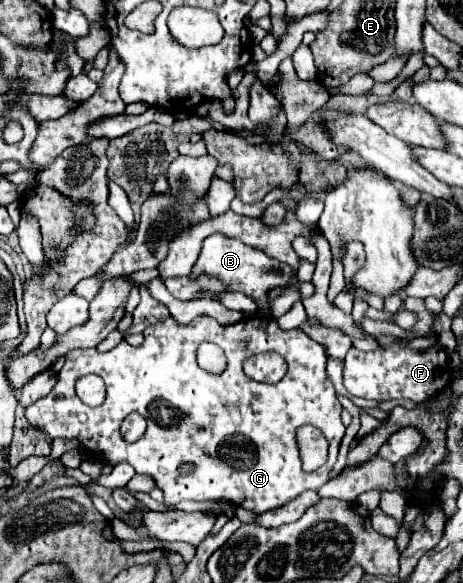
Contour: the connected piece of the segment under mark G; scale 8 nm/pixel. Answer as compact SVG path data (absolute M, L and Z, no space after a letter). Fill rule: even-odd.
M202 315L202 317L196 317L196 319L194 319L190 325L186 325L186 327L180 327L180 325L170 317L170 319L166 319L166 321L158 323L158 325L148 327L148 329L144 331L144 343L142 343L140 347L132 347L132 345L128 345L128 343L122 339L114 349L110 349L110 351L106 351L106 353L102 353L102 351L98 351L98 349L72 349L72 351L66 353L66 363L64 363L64 367L62 367L62 375L58 373L58 381L56 381L54 389L52 389L44 399L40 399L40 401L36 401L34 405L26 407L26 419L30 421L30 425L34 425L36 429L48 433L52 439L56 439L56 437L62 437L62 439L76 439L76 441L80 443L82 449L86 449L86 451L90 451L90 453L96 453L96 455L102 455L110 465L116 465L116 463L126 461L126 463L130 463L130 465L136 469L136 473L144 473L144 475L154 477L154 479L156 479L156 485L164 491L164 497L166 497L164 503L168 503L168 505L176 505L176 503L180 503L180 501L184 501L184 499L190 499L190 501L226 499L226 501L234 503L236 507L244 507L244 509L250 509L250 511L254 511L254 513L264 513L264 511L268 511L268 509L280 507L280 505L284 505L286 501L298 497L302 491L306 491L306 489L314 489L314 491L316 491L320 485L324 485L324 483L328 481L330 471L332 471L332 467L334 467L334 463L336 463L336 459L338 459L340 441L342 441L344 431L346 431L346 427L342 425L340 413L342 413L342 405L340 405L340 401L338 401L338 397L336 397L336 391L334 391L332 383L330 383L328 377L326 377L326 355L324 355L322 345L316 343L316 341L312 341L300 327L298 327L298 329L284 331L284 329L278 327L278 321L276 321L274 317L260 317L260 315L242 319L242 321L234 323L234 325L220 325L216 319L204 317L204 315ZM204 341L210 341L210 343L220 345L220 347L224 349L226 357L228 357L228 367L226 367L220 375L208 373L208 371L202 369L202 367L198 365L198 361L196 361L196 351L198 351L198 347L200 347ZM256 353L278 353L278 355L282 355L282 357L286 359L286 363L288 363L288 373L284 375L284 379L278 381L278 383L274 383L274 385L266 385L266 383L258 383L258 381L246 377L246 373L242 371L242 363L244 363L248 357L256 355ZM88 373L100 375L100 377L104 379L104 383L106 383L106 401L104 401L100 407L88 407L88 405L82 403L82 401L76 397L76 393L74 393L74 383L76 383L76 379L80 379L82 375L88 375ZM132 411L140 413L140 415L148 421L148 429L146 429L144 437L138 439L136 443L124 441L122 435L120 435L120 425L122 425L124 417L128 417ZM302 425L314 425L314 427L318 427L318 429L326 435L328 443L330 443L328 461L326 461L320 469L310 471L310 473L302 469L302 457L300 457L300 449L298 449L298 443L296 443L296 429L302 427ZM184 461L190 461L190 463L196 465L194 473L190 473L190 475L180 475L180 473L178 473L178 465L184 463Z

